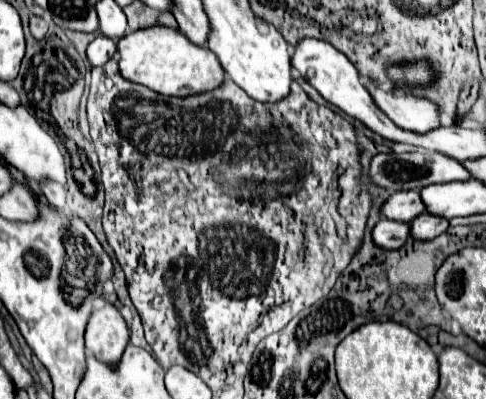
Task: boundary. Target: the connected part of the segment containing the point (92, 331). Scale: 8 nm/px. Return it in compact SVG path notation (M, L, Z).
M113 304L91 312L85 328L85 346L101 362L117 364L129 344L129 328Z

